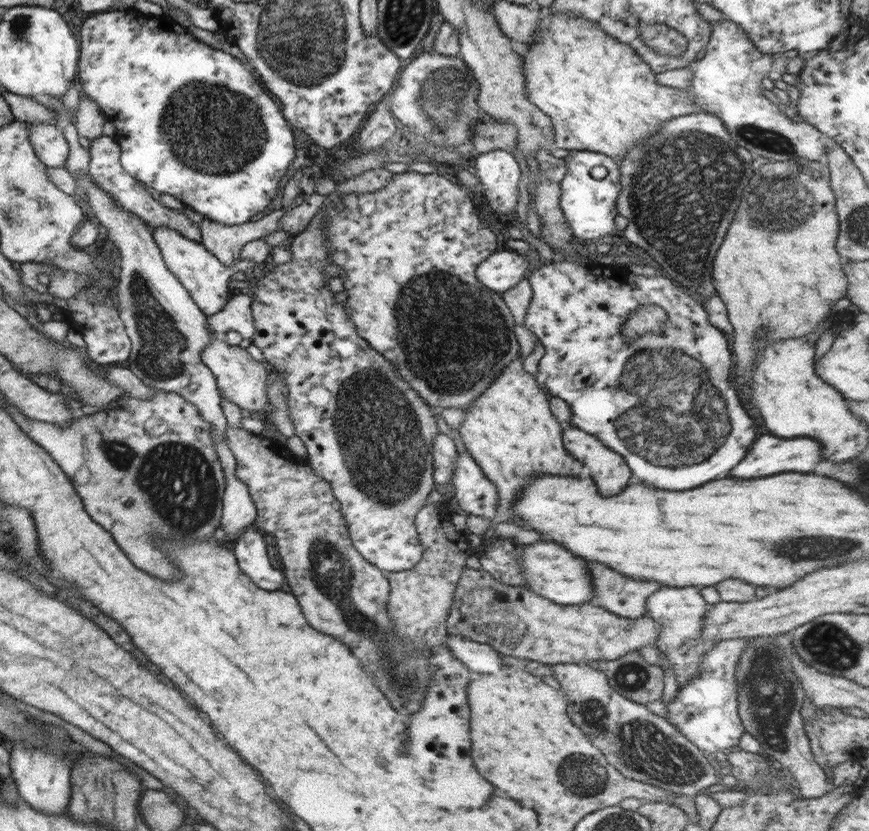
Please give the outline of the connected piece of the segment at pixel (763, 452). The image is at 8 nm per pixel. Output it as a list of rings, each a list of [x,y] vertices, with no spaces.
[[[764,434],[760,436],[754,444],[752,444],[752,454],[748,452],[748,456],[736,466],[736,470],[732,468],[732,476],[736,478],[760,478],[760,476],[772,476],[776,472],[812,472],[812,468],[822,460],[823,446],[813,438],[792,438],[792,440],[784,440],[778,436],[770,436]]]

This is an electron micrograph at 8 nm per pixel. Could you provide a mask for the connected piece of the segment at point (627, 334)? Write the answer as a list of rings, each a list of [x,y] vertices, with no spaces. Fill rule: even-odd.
[[[642,305],[623,324],[623,337],[627,341],[636,340],[644,333],[657,333],[663,329],[667,312],[659,306]]]

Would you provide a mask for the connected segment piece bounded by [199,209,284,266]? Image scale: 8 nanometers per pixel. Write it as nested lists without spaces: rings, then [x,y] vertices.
[[[284,209],[279,212],[272,212],[268,220],[259,220],[259,221],[246,221],[244,224],[226,226],[225,224],[220,224],[219,222],[213,222],[213,220],[204,219],[199,223],[201,230],[201,243],[206,250],[209,250],[216,256],[216,258],[224,264],[224,266],[235,266],[243,265],[241,258],[241,250],[243,246],[248,241],[253,241],[256,239],[265,238],[268,231],[276,232],[279,228],[279,222],[281,214],[284,212]]]

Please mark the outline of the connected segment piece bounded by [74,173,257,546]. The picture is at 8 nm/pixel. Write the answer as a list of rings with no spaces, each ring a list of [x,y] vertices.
[[[88,173],[74,179],[77,187],[84,188],[95,218],[106,228],[109,240],[119,251],[115,299],[132,344],[132,352],[127,358],[128,368],[152,388],[181,394],[195,404],[203,419],[212,425],[213,441],[227,478],[220,526],[226,531],[227,544],[231,546],[232,540],[236,540],[246,527],[253,526],[257,508],[248,487],[235,475],[236,459],[225,441],[227,418],[223,413],[220,390],[213,372],[201,359],[201,353],[212,344],[215,333],[207,327],[205,312],[198,308],[179,278],[168,270],[149,226],[138,216],[122,210],[112,200],[112,195],[101,189]]]

